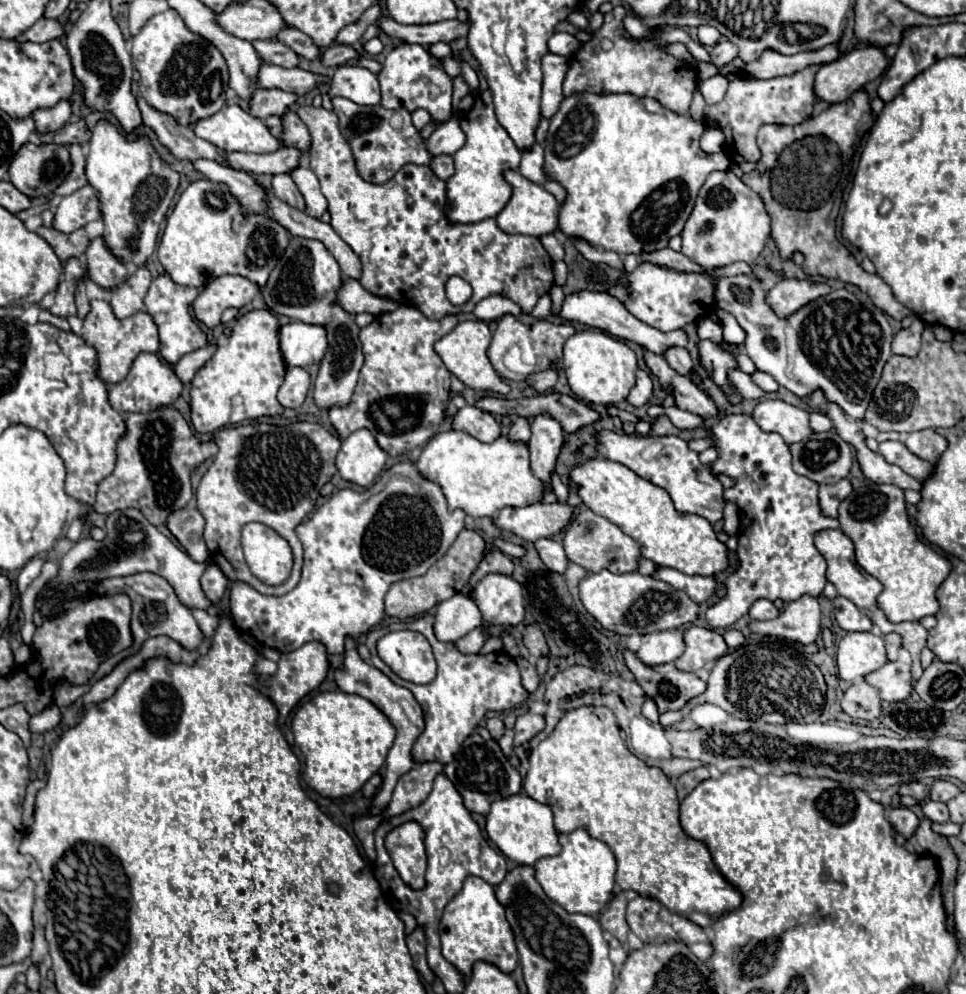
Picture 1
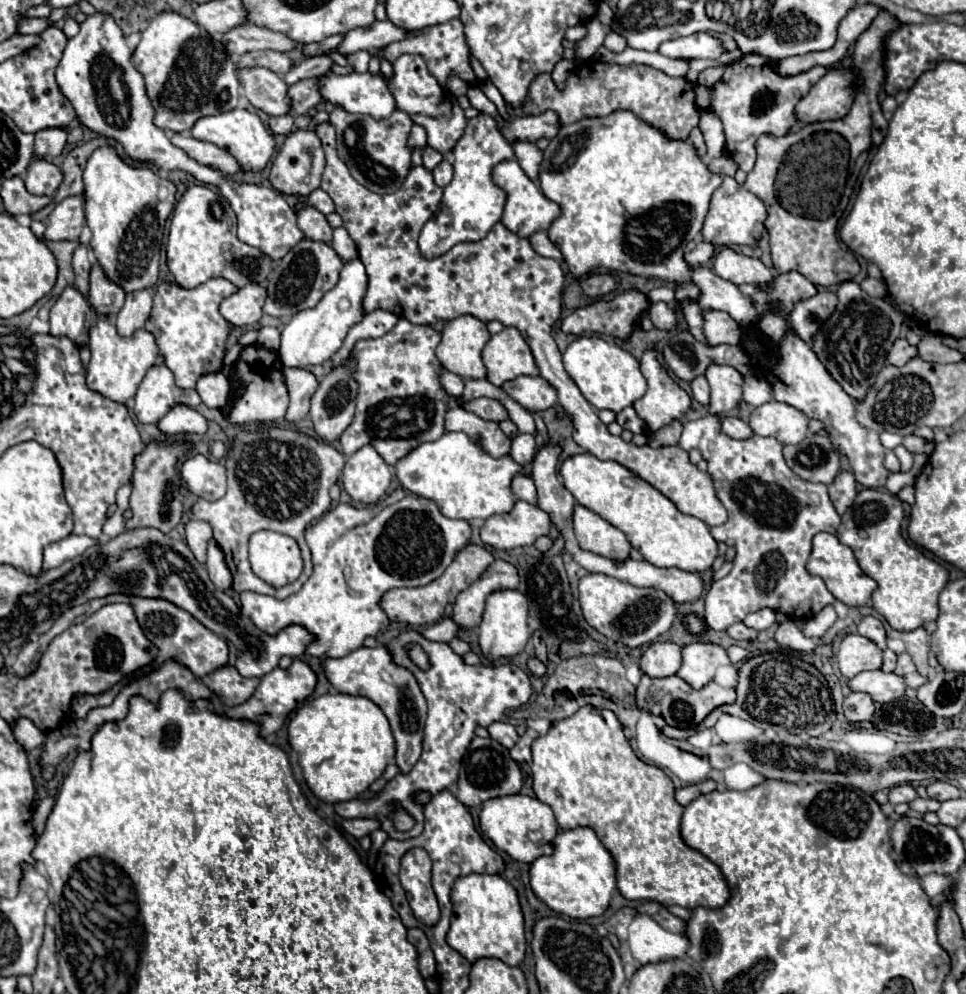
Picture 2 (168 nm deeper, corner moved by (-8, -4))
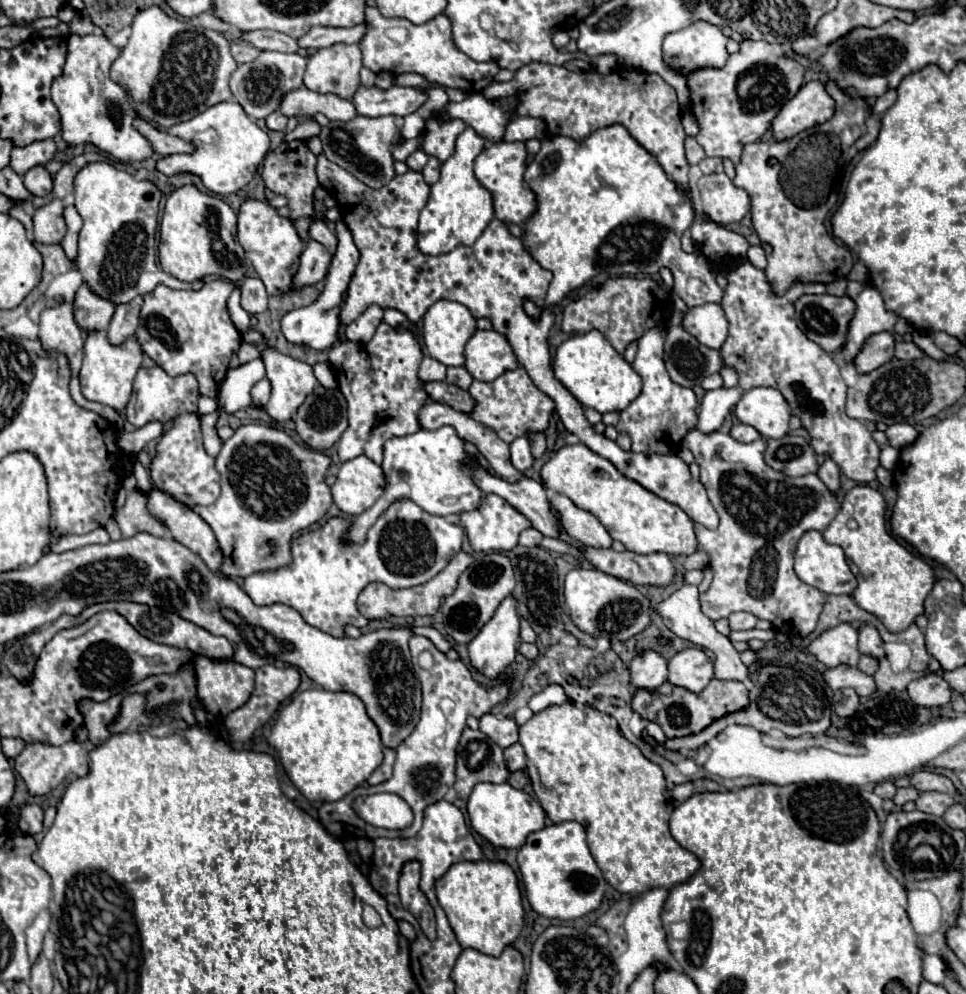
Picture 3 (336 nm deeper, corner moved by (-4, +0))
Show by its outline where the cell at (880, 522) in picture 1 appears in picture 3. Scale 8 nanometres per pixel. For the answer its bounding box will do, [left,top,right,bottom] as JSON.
[822,486,934,632]

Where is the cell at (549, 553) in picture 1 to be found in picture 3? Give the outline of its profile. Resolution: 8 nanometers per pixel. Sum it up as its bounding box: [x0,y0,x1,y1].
[518,528,544,546]

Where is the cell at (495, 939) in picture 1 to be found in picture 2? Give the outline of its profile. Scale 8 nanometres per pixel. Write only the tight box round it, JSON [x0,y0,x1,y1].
[448,874,526,966]

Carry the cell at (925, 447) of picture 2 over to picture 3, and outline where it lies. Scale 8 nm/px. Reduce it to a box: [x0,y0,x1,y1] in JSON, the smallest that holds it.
[884,424,918,450]

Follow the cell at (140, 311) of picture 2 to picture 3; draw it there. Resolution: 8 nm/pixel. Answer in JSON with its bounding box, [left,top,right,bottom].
[106,296,142,346]

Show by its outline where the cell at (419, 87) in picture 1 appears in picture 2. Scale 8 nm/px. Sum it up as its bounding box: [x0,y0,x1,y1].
[388,54,466,154]

